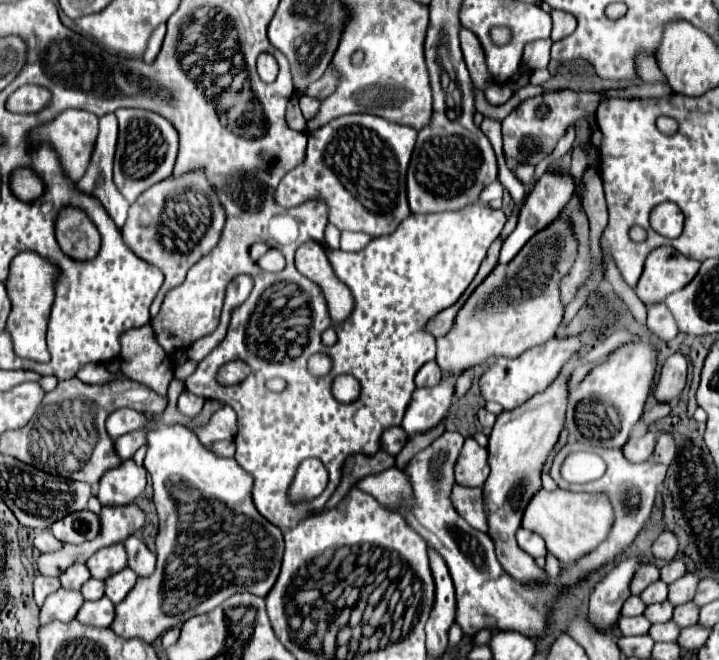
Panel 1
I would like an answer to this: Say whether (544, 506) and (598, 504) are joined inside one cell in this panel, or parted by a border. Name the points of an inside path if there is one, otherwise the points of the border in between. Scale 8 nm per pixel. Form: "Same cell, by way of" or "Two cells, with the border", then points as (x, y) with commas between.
Same cell, by way of (573, 511)

